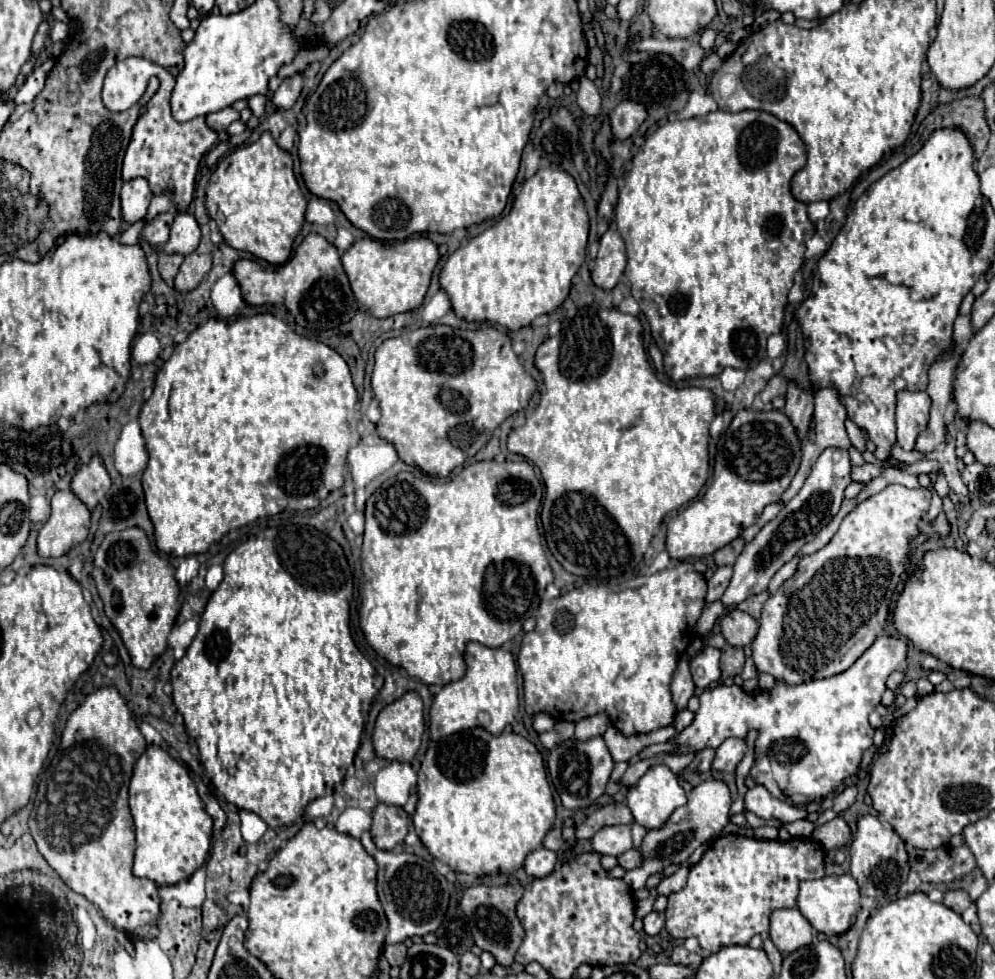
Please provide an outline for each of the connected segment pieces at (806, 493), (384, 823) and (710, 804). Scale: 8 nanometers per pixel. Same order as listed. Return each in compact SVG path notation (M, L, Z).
M825 449L819 459L815 461L811 473L807 475L803 487L799 493L779 511L779 515L761 527L761 531L753 537L753 541L745 543L741 555L737 557L733 565L733 577L727 587L727 591L721 597L721 603L725 607L733 607L741 601L745 601L751 595L757 595L767 589L771 577L787 563L791 561L805 543L813 541L817 533L837 515L843 491L851 483L851 457L849 451L843 449Z
M379 803L373 811L371 837L373 843L383 851L393 851L397 843L403 843L407 835L407 823L399 815L399 809L393 805Z
M711 779L711 781L703 781L699 783L691 795L687 805L679 807L671 819L657 831L649 831L643 839L641 845L641 853L643 853L643 865L639 869L627 871L623 881L629 883L635 891L645 887L645 881L649 879L649 875L661 871L667 867L667 863L681 863L685 861L699 845L709 845L713 839L717 839L721 835L721 831L725 829L725 825L731 823L731 791L723 781Z

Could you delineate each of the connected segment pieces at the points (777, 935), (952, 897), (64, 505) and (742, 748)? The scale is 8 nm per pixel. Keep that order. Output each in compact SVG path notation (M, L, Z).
M797 907L777 909L771 915L771 941L787 955L813 941L813 927Z
M951 889L951 891L945 891L943 895L943 905L947 905L949 909L955 909L955 913L959 915L969 907L969 903L971 899L963 889Z
M71 489L55 491L51 497L51 517L39 529L37 551L43 557L65 555L73 545L87 539L91 527L91 511Z
M737 737L725 739L717 747L717 753L713 759L713 769L715 771L735 771L737 765L741 763L741 759L745 757L745 753L747 753L747 739L737 739Z

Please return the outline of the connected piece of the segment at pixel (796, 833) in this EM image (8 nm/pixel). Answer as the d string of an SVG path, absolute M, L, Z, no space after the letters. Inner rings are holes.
M801 819L797 823L789 823L787 825L787 833L791 837L809 837L815 829L817 829L817 825L811 823L811 821L807 821L807 819Z

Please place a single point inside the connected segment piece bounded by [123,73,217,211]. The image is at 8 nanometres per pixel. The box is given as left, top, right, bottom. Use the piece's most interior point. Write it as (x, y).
(167, 153)

